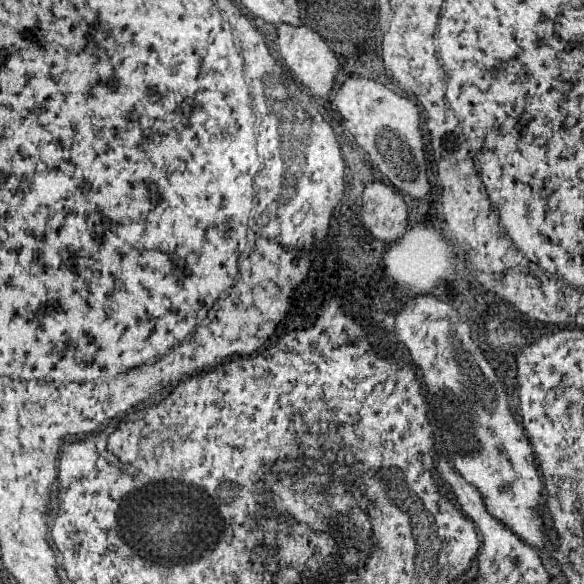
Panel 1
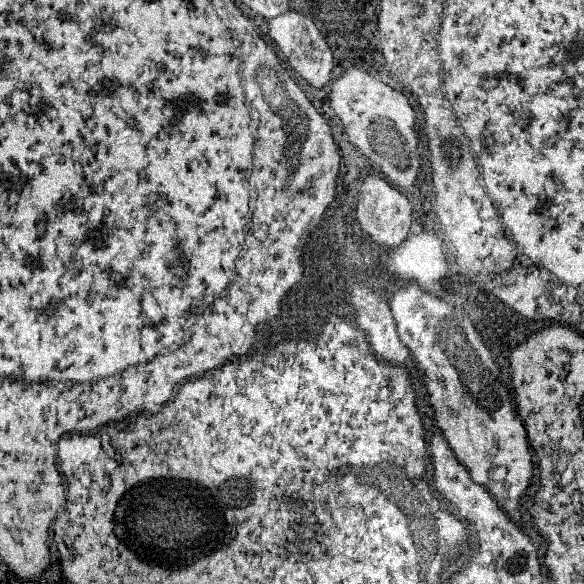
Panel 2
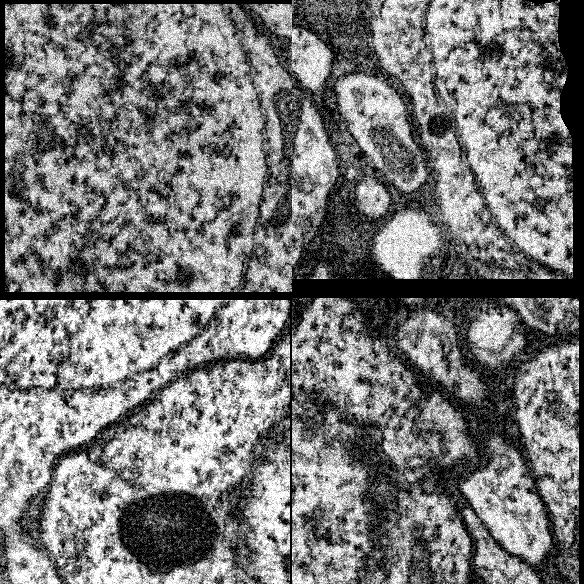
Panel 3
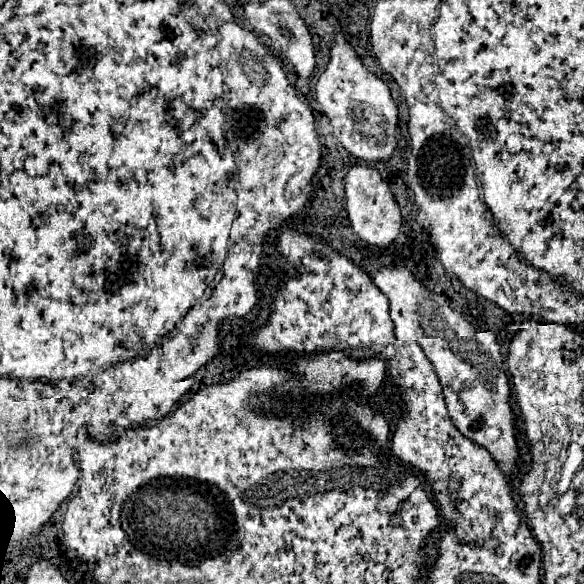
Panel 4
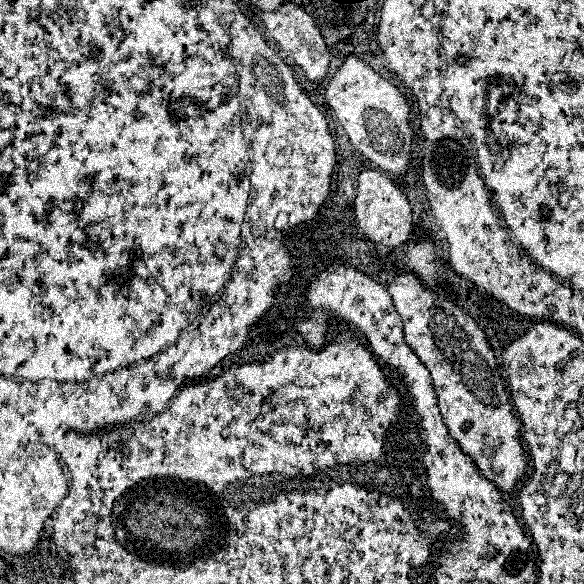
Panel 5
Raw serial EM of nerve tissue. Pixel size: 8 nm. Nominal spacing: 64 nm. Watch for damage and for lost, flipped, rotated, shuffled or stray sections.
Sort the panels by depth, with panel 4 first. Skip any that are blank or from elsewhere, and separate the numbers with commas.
4, 5, 2, 1, 3

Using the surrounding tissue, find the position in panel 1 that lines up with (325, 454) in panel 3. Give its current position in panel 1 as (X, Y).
(331, 449)

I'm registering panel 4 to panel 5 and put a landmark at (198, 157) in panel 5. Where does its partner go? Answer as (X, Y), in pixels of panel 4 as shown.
(189, 158)

